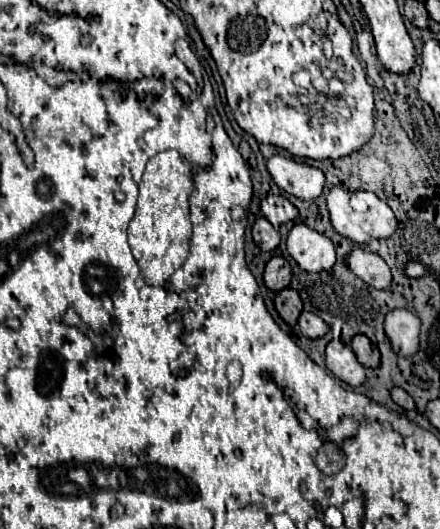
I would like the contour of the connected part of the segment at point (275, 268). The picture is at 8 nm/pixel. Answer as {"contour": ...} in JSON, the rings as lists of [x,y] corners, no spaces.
{"contour":[[[272,257],[266,263],[266,269],[264,269],[264,285],[270,291],[280,291],[280,289],[288,287],[290,285],[290,279],[292,279],[292,269],[290,269],[290,263],[286,259]]]}

